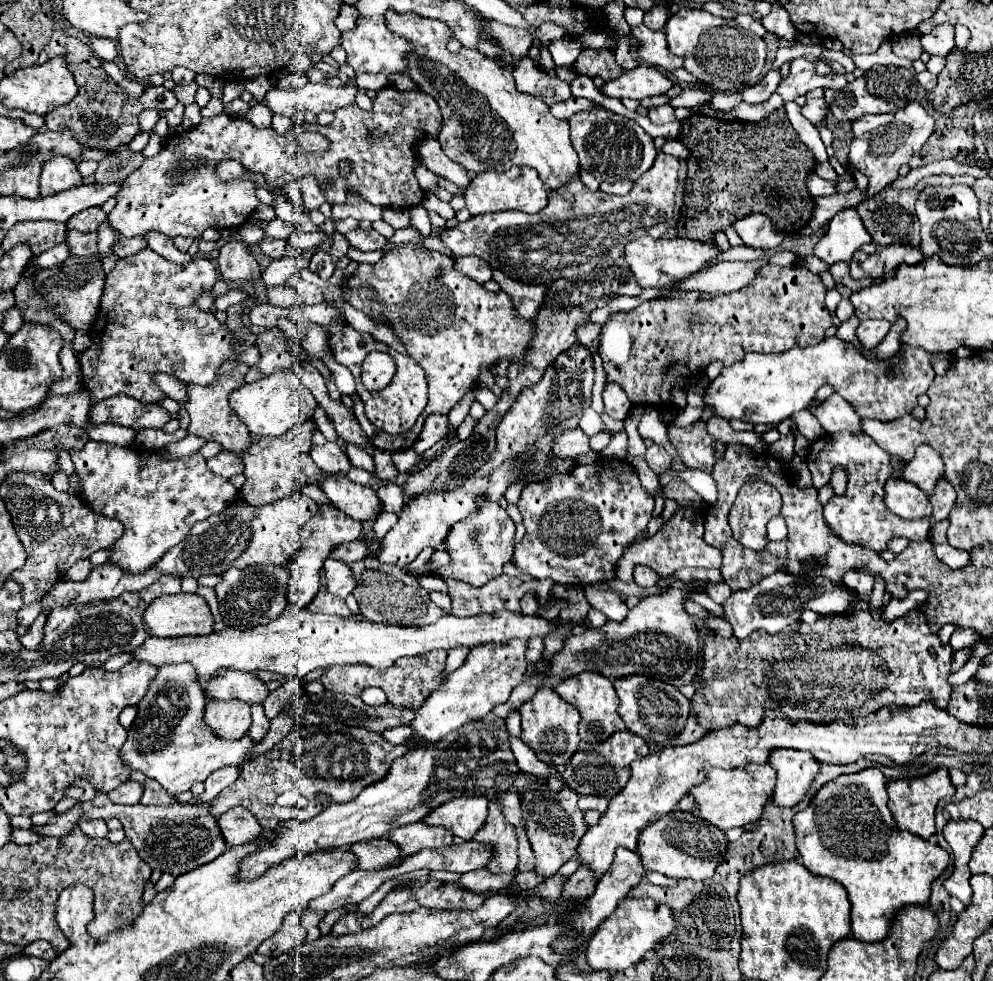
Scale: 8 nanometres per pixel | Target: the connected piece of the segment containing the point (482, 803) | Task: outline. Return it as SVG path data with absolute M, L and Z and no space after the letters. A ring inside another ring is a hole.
M461 796L449 800L447 804L441 804L441 808L435 808L429 816L425 816L423 822L433 828L447 828L451 834L463 840L471 840L481 824L485 824L487 806L489 798Z

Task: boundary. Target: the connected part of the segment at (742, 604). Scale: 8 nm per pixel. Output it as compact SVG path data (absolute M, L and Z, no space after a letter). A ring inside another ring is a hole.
M783 566L777 572L761 578L751 588L735 590L723 602L723 616L715 616L711 612L709 612L709 616L729 622L733 626L733 632L737 638L747 638L755 630L765 630L769 634L781 632L787 624L791 624L793 620L799 620L799 616L805 608L809 608L817 614L833 614L833 612L843 614L857 602L859 602L859 598L843 582L837 584L833 580L825 580L825 576L819 576L819 586L817 586L811 576L797 578Z

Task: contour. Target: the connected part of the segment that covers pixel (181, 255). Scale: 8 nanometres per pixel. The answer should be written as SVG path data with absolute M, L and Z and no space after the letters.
M149 232L149 236L145 236L145 240L147 240L147 244L149 244L151 250L155 250L157 254L161 254L163 258L167 258L167 260L171 260L171 262L185 264L185 262L191 262L191 260L193 260L187 252L179 252L179 250L175 248L175 244L173 244L171 238L161 236L159 232L153 232L153 234Z

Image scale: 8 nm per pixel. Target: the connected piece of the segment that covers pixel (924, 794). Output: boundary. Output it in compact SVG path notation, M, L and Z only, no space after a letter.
M937 768L925 776L917 776L917 778L899 778L899 780L891 780L887 786L889 792L889 808L893 812L893 818L897 822L899 830L909 830L921 838L929 838L931 834L935 834L935 808L937 802L941 798L953 796L955 794L955 786L949 780L947 768Z

